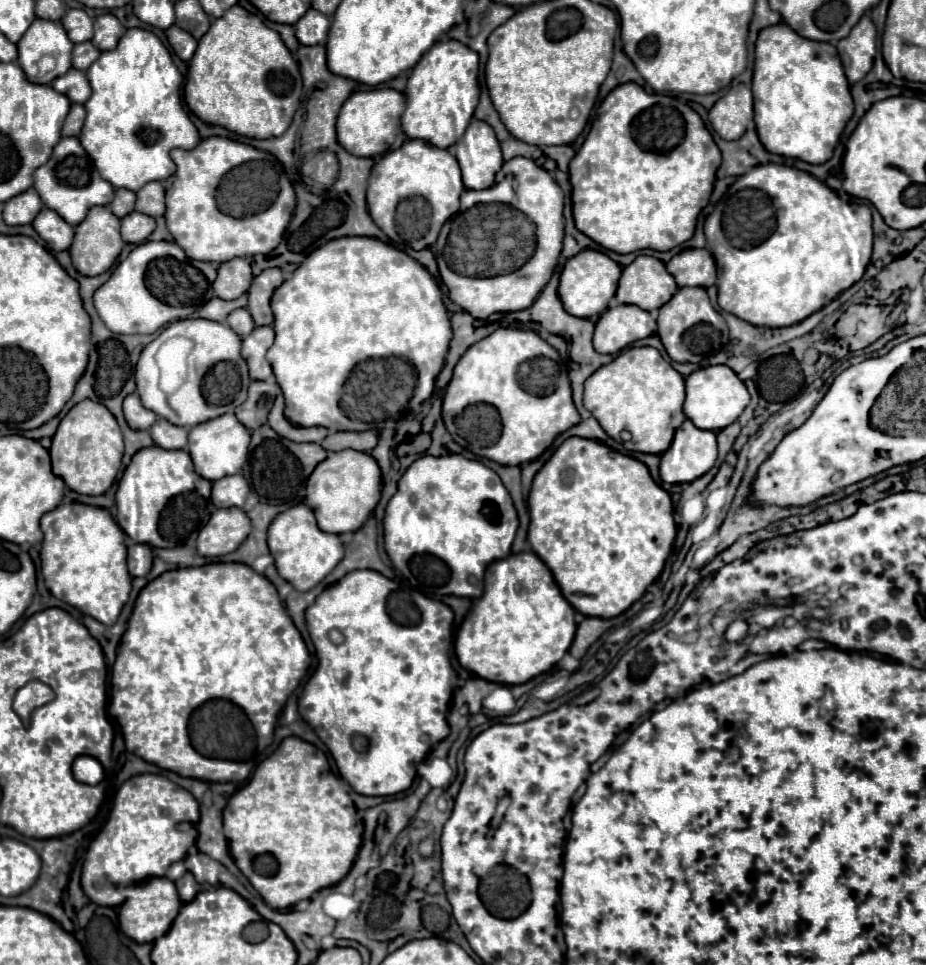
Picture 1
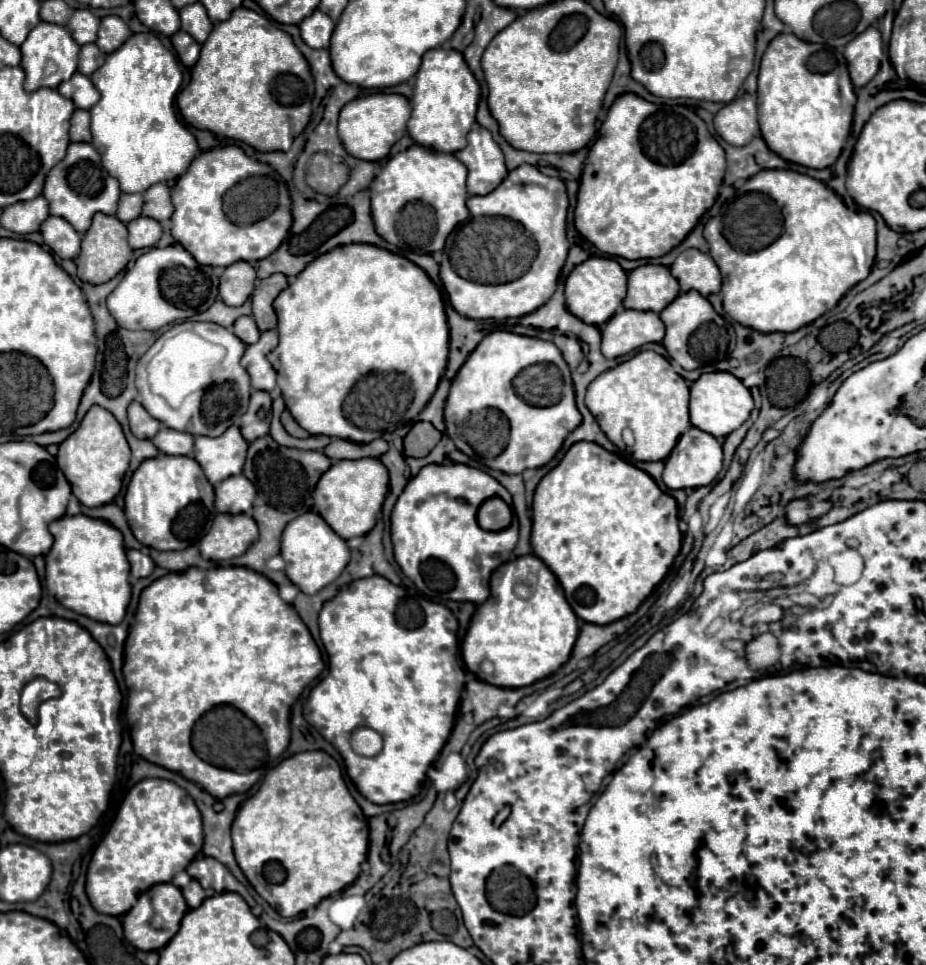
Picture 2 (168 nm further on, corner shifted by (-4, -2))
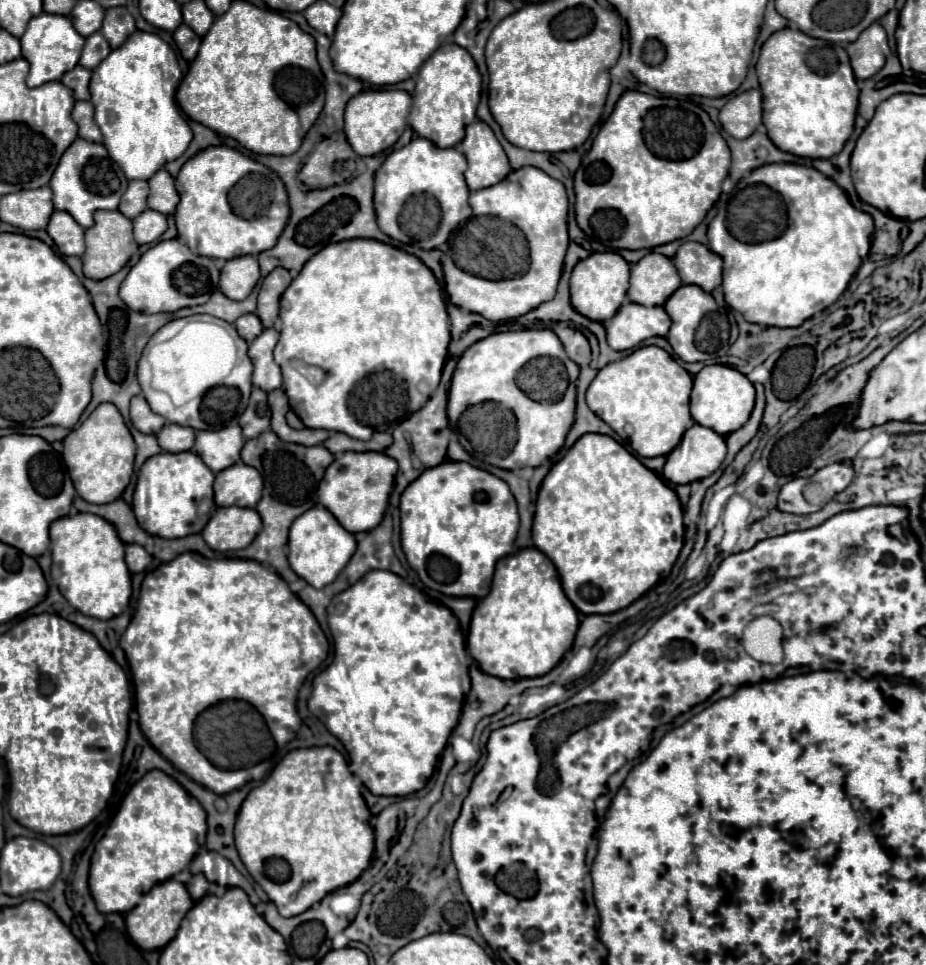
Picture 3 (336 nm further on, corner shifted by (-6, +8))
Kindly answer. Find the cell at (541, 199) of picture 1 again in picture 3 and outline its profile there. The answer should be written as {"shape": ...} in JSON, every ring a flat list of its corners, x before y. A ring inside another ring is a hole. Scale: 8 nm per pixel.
{"shape":[[526,166,520,170,512,170,496,186,472,192,470,208,472,208,472,216,498,216,518,226,528,240,532,262,530,262,530,270,524,276,512,278,508,282,484,280,462,272,454,262,443,262,446,292,450,296,450,302,460,308,466,308,468,312,480,314,490,322,500,322,500,320,518,318,534,310,542,302,552,300,556,294,556,286,563,270,564,254,568,248,568,226,566,226,568,196,564,184,554,180,540,168]]}

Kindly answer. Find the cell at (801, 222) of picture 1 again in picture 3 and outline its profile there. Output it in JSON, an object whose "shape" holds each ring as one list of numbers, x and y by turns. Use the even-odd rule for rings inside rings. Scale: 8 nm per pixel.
{"shape":[[766,164,752,170,750,176,744,178,744,186,738,182,730,198,728,218,726,215,726,210,721,209,708,224,708,246,724,260,724,298,746,322,776,328,798,328,804,320,834,304,848,288,863,258,869,255,874,234,872,216,855,208,834,180,816,168,800,164]]}

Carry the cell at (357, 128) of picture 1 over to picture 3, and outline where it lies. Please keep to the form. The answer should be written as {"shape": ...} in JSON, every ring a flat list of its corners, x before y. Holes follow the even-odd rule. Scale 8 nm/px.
{"shape":[[366,90,356,94,344,112,344,132,360,156,374,156,392,148,406,128,406,118,412,106,412,96,404,90]]}

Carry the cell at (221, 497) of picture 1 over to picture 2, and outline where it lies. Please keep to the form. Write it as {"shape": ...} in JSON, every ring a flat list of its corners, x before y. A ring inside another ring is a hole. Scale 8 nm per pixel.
{"shape":[[238,474,222,480,222,484,214,486,216,490,216,510,228,514,242,514,252,510,252,500,256,496,254,484]]}

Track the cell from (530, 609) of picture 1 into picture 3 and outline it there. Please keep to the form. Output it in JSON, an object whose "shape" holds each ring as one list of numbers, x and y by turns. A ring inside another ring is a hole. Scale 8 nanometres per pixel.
{"shape":[[524,548,500,558,492,588,472,614,467,649,482,672,504,678,536,678,548,674,572,648,578,630,578,612,568,602,556,568,536,548]]}

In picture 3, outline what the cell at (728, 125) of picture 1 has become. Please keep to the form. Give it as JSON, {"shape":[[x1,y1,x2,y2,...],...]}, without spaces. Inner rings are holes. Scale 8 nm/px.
{"shape":[[748,90,732,96,720,110,720,124,732,138,748,138,760,124,762,94]]}

